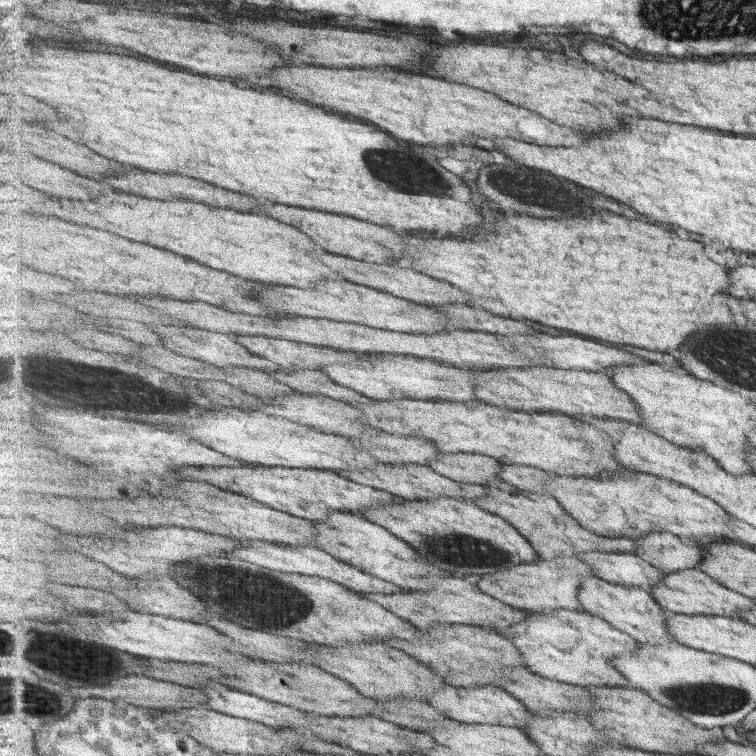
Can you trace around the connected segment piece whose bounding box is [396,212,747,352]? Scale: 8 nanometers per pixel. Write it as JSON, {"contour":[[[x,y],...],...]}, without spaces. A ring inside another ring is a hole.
{"contour":[[[605,212],[605,214],[595,214],[589,218],[567,218],[567,220],[543,220],[543,218],[531,218],[531,216],[515,216],[513,218],[513,242],[525,242],[521,246],[521,254],[517,254],[517,274],[493,274],[493,258],[485,258],[483,256],[483,268],[477,268],[477,260],[473,260],[473,252],[477,254],[477,250],[473,250],[473,242],[449,242],[449,239],[432,239],[422,240],[422,244],[418,246],[407,241],[407,251],[399,256],[397,267],[405,267],[414,269],[422,274],[438,278],[441,281],[453,283],[461,293],[469,292],[473,294],[469,305],[480,307],[483,310],[492,312],[495,315],[522,321],[523,318],[533,318],[541,325],[549,324],[549,327],[562,329],[563,331],[571,331],[574,334],[585,337],[609,338],[609,343],[619,344],[619,342],[633,342],[633,346],[643,346],[647,350],[661,350],[661,352],[671,352],[671,350],[679,350],[683,342],[687,342],[689,336],[693,336],[695,332],[703,330],[703,328],[711,328],[717,324],[739,324],[745,326],[747,322],[733,322],[733,312],[727,306],[729,296],[729,286],[731,286],[731,278],[729,278],[729,268],[717,264],[715,260],[711,260],[703,248],[701,242],[693,242],[693,240],[683,240],[677,238],[675,232],[665,232],[663,228],[655,226],[655,224],[647,224],[641,220],[631,220],[631,218],[620,214]]]}

